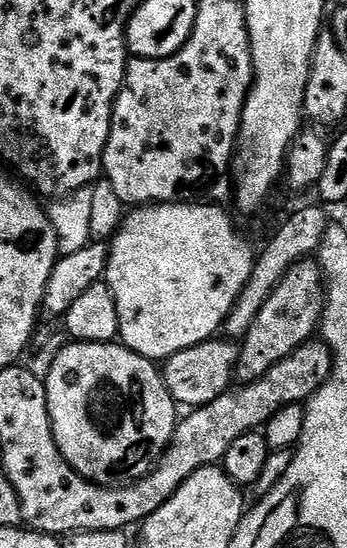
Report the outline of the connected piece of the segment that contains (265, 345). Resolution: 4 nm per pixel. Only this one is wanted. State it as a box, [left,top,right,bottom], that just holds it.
[236,259,326,382]

